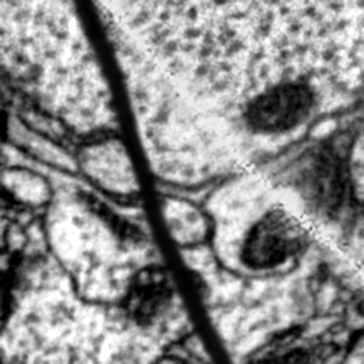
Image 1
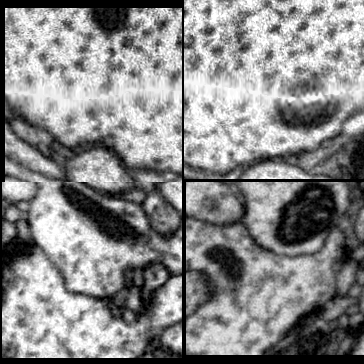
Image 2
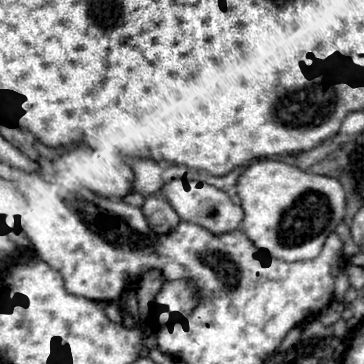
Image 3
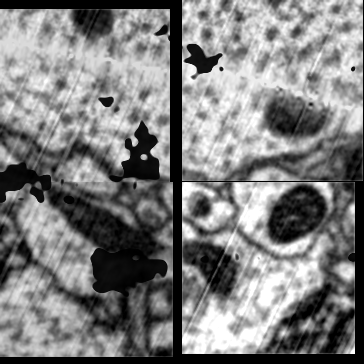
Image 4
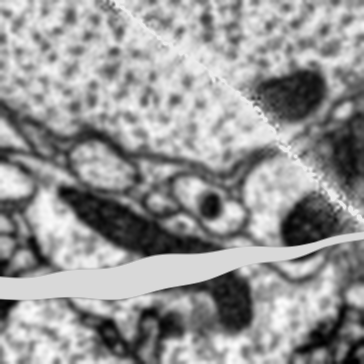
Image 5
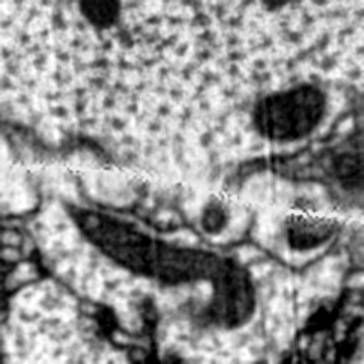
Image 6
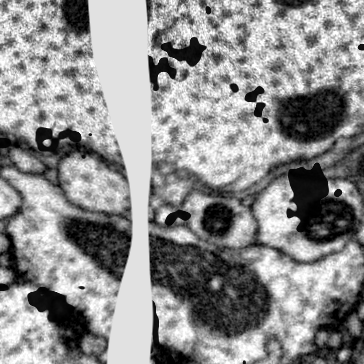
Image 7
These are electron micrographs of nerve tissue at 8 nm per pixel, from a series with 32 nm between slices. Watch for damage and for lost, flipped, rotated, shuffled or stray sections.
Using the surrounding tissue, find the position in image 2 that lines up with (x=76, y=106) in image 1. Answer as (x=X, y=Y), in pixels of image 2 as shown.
(x=61, y=112)

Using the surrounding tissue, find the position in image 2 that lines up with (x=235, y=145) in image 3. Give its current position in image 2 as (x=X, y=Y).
(x=239, y=146)

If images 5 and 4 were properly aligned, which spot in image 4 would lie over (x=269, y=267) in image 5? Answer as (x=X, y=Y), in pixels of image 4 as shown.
(x=258, y=246)

